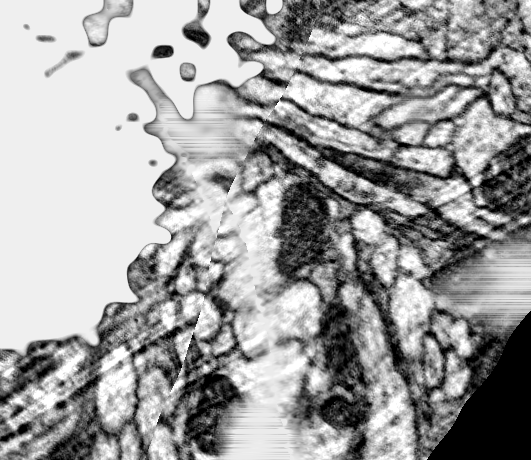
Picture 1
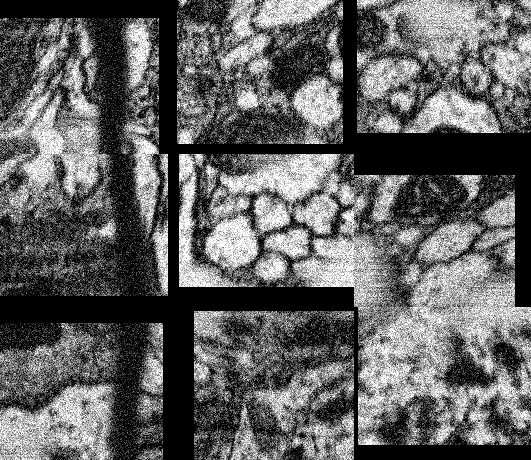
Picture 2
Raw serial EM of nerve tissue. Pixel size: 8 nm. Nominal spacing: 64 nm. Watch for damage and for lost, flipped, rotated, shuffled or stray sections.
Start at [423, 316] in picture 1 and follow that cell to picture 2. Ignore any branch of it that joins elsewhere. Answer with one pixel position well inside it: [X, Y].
[293, 4]

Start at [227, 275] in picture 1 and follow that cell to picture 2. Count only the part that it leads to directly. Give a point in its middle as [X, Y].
[318, 218]

